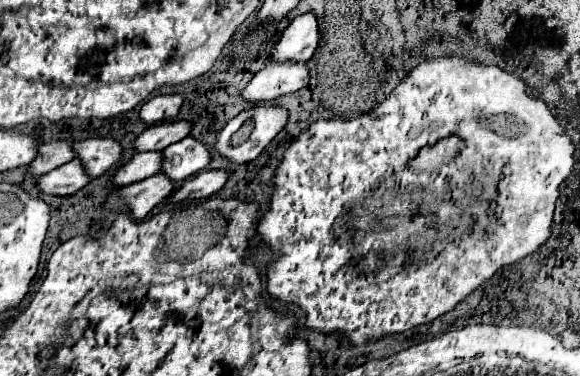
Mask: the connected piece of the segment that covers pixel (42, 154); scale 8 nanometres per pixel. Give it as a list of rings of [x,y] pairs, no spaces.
[[[52,141],[52,143],[42,143],[38,147],[38,155],[28,163],[28,173],[32,177],[40,177],[62,163],[68,163],[74,159],[74,153],[70,153],[70,143],[72,141]]]

